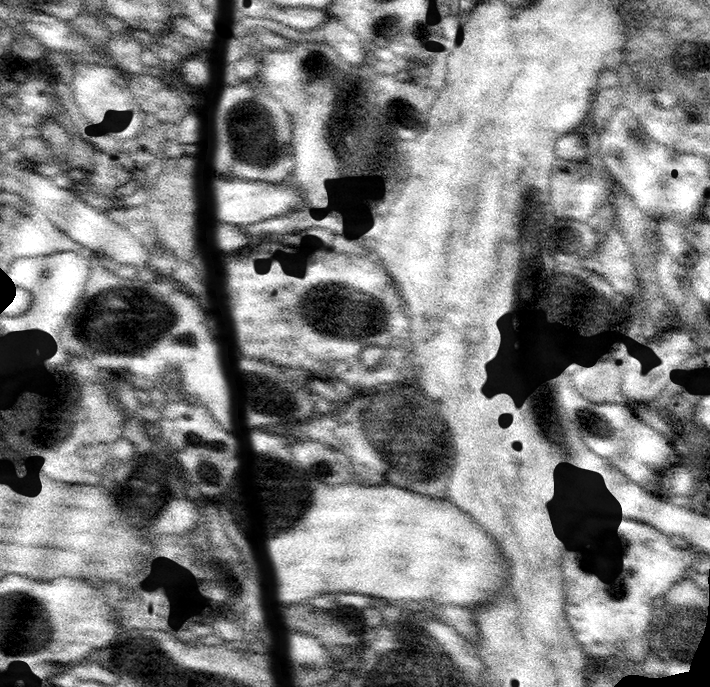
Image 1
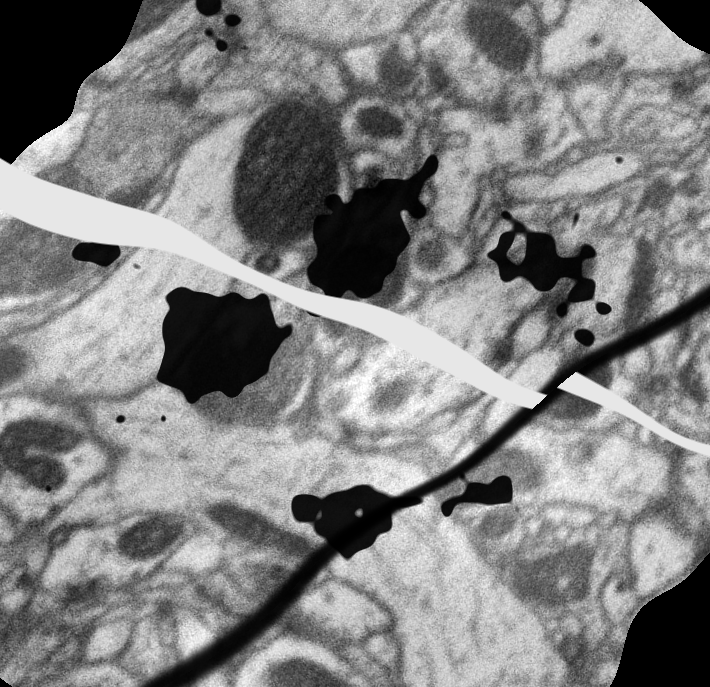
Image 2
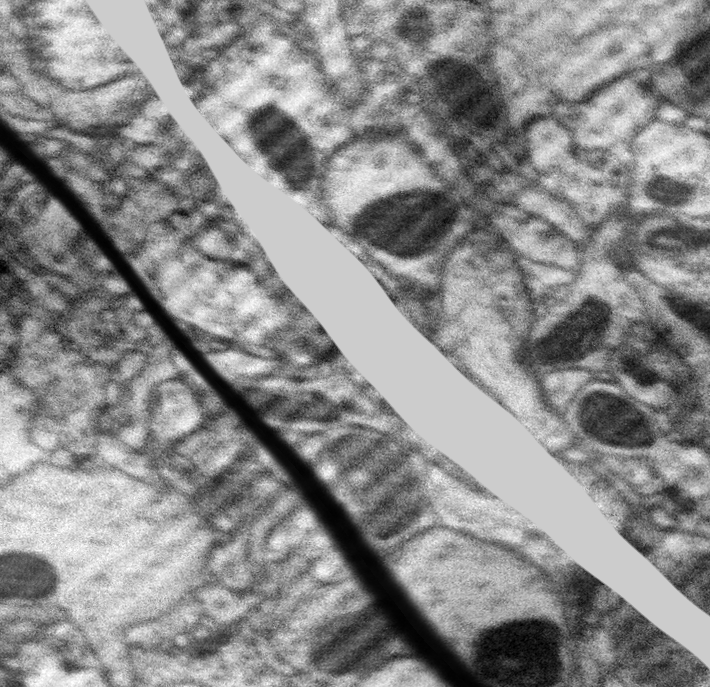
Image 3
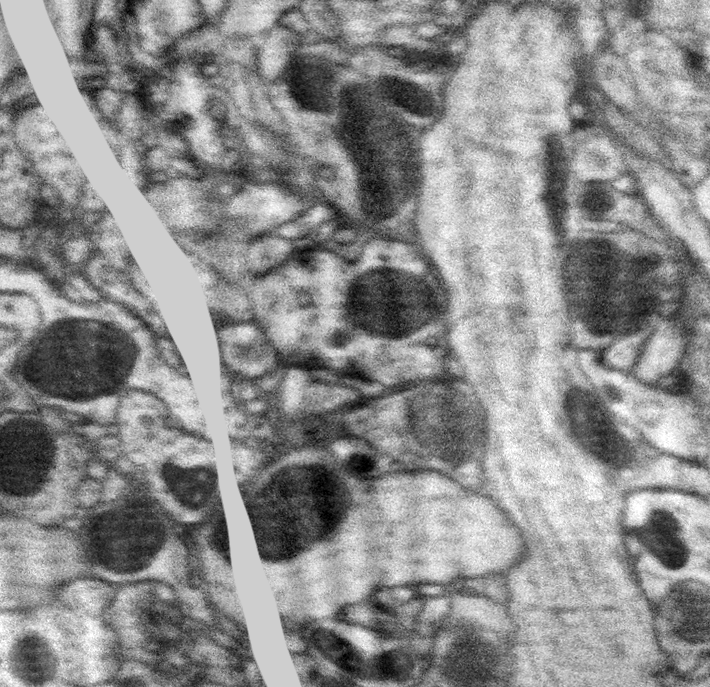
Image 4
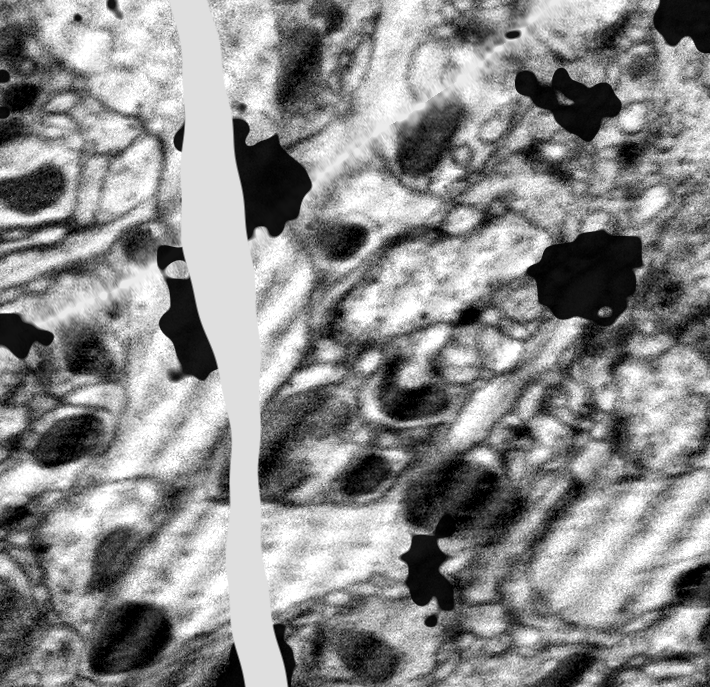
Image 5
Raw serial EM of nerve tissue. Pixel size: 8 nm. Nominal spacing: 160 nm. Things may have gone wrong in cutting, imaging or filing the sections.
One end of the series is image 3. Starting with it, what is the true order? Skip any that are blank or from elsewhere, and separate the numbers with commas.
3, 5, 2, 1, 4

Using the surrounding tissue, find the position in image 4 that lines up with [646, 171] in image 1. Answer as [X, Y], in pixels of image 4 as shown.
[662, 129]

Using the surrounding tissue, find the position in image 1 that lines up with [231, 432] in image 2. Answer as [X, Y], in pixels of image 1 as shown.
[459, 420]

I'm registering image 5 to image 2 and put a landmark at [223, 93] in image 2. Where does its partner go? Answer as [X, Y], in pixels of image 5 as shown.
[471, 595]

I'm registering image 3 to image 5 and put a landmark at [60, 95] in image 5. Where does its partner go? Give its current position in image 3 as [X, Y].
[654, 97]

